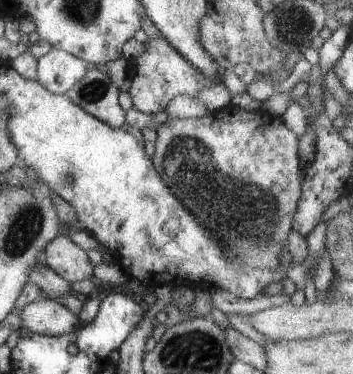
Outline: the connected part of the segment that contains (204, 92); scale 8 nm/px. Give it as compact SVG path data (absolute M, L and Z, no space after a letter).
M165 38L150 39L144 45L145 51L136 58L136 75L131 80L131 87L128 89L134 109L154 116L160 111L165 111L172 99L181 95L200 100L207 106L210 113L230 105L232 95L228 88L205 76L185 57L182 57Z

